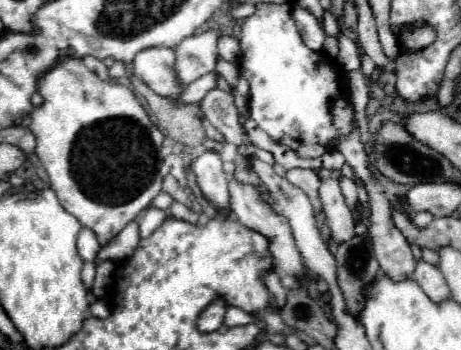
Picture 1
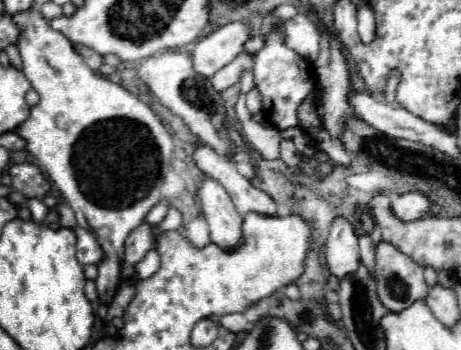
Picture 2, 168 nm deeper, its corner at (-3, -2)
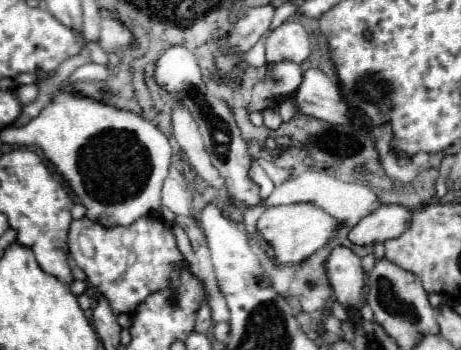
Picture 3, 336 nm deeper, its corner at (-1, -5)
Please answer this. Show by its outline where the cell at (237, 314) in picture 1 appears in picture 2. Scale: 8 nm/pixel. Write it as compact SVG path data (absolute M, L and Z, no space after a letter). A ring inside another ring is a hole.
M229 313L229 315L221 315L219 317L219 323L223 329L231 331L231 333L239 333L239 331L245 331L247 329L247 319L243 313Z

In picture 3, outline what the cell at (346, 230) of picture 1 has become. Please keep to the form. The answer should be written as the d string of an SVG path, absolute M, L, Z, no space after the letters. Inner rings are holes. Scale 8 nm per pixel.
M337 246L331 250L325 268L339 304L355 304L355 308L359 308L359 296L363 290L361 258L351 248Z

